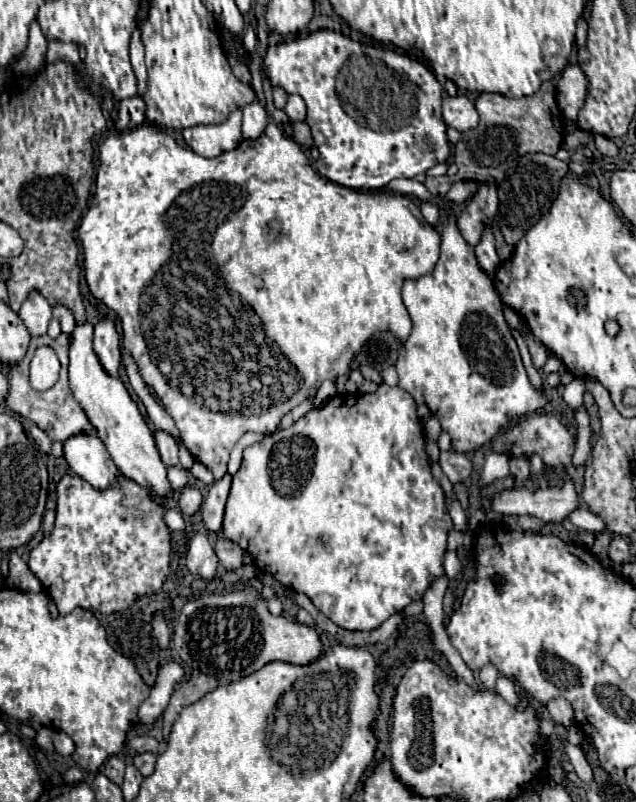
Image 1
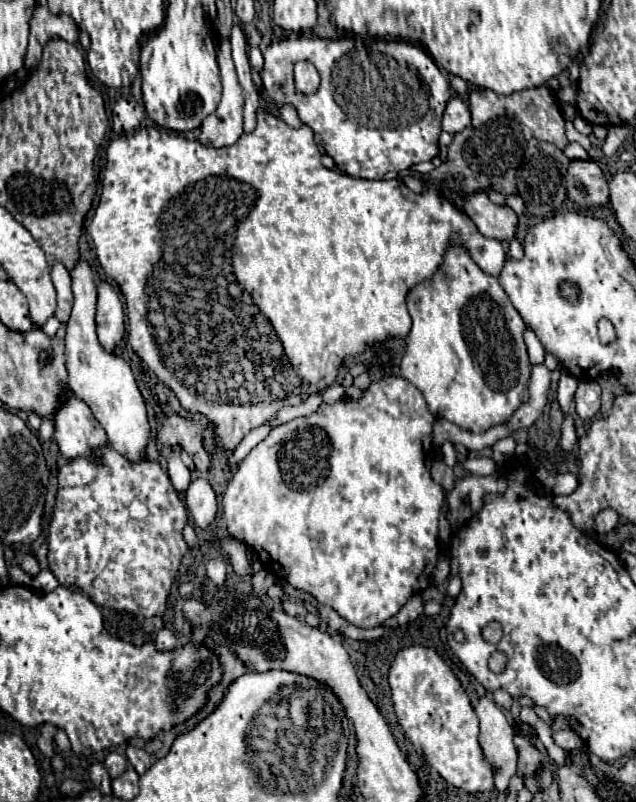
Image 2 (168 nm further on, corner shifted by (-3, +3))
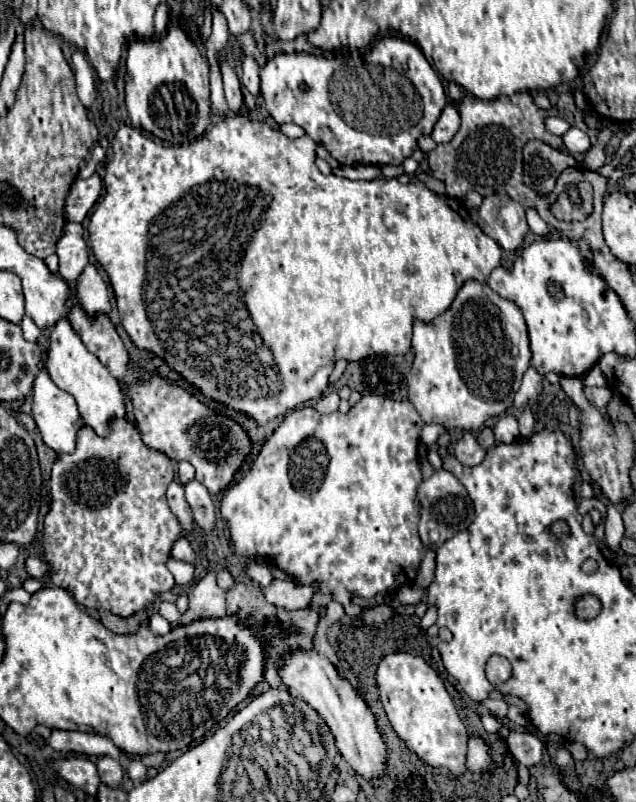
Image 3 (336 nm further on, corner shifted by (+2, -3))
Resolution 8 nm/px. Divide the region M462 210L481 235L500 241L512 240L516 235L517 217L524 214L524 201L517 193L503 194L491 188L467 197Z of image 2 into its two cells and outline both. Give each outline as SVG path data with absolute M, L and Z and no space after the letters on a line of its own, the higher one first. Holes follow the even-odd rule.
M491 188L487 190L486 195L488 195L489 200L491 202L496 203L500 206L508 206L513 210L517 215L524 214L524 201L522 201L522 197L518 196L518 194L503 194L500 191L496 191Z
M482 190L467 197L462 210L487 238L512 240L516 235L518 215L508 206L491 202Z

